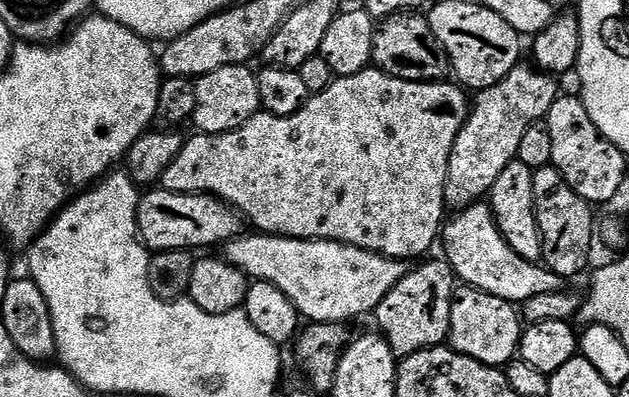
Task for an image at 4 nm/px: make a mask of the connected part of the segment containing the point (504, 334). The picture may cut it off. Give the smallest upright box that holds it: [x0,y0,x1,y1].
[447,287,522,367]

